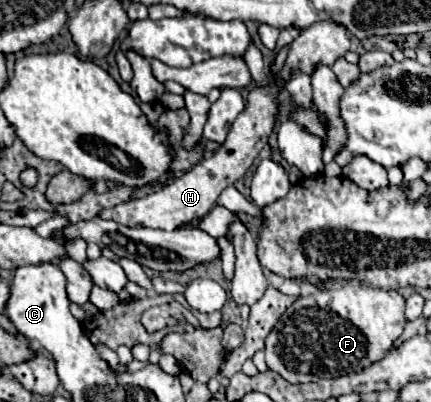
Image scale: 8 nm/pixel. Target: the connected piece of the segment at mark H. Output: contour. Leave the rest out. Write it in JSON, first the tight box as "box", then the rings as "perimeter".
{"box":[98,86,276,230],"perimeter":[[[272,86],[268,88],[254,88],[248,94],[248,106],[244,108],[242,116],[232,124],[232,130],[224,144],[212,154],[202,158],[190,172],[184,172],[182,176],[174,178],[168,186],[162,186],[158,192],[134,198],[124,204],[116,204],[112,208],[104,208],[98,216],[104,220],[114,220],[122,226],[146,226],[146,228],[160,228],[160,230],[174,230],[180,224],[200,220],[204,214],[208,214],[216,206],[216,198],[220,192],[234,184],[238,178],[246,174],[246,170],[252,166],[254,158],[266,144],[272,126],[274,126],[274,114],[276,114],[276,100]]]}

